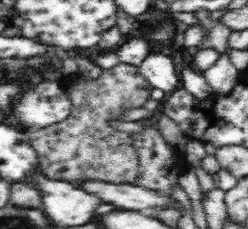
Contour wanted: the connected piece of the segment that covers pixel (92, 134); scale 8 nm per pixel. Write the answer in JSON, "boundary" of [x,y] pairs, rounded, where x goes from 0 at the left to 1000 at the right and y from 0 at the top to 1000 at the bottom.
{"boundary":[[[496,275],[456,297],[411,301],[399,341],[347,341],[315,319],[310,341],[246,336],[238,362],[282,437],[278,507],[181,559],[101,576],[149,672],[153,721],[141,747],[173,764],[190,790],[258,790],[306,812],[359,790],[552,808],[565,769],[565,681],[540,646],[536,590],[520,585],[520,568],[504,568],[504,533],[520,533],[520,498],[536,498],[544,472],[577,472],[593,437],[609,437],[617,371],[577,341],[556,288]]]}

